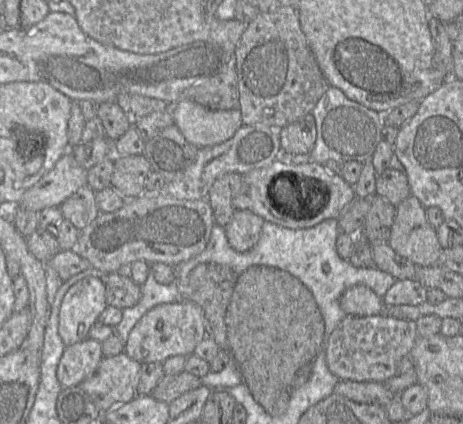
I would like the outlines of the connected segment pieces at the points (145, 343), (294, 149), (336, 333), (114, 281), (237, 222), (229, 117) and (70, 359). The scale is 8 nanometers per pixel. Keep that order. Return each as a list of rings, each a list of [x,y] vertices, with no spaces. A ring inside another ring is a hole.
[[[179,300],[173,303],[160,304],[149,310],[135,324],[124,346],[124,352],[139,363],[163,363],[167,358],[176,355],[189,356],[194,354],[195,347],[206,337],[204,326],[204,314],[202,308],[187,300]]]
[[[313,115],[278,129],[282,153],[285,156],[309,155],[314,148],[317,131]]]
[[[386,315],[346,316],[329,337],[327,366],[340,381],[383,383],[396,373],[400,361],[410,353],[418,338],[416,321]]]
[[[113,272],[105,277],[107,304],[120,309],[135,306],[141,298],[141,285],[131,277]]]
[[[235,210],[225,227],[230,246],[237,252],[246,252],[258,243],[265,220],[249,210]]]
[[[188,99],[171,106],[174,124],[185,139],[199,148],[221,144],[243,125],[240,109],[211,110]]]
[[[92,338],[67,346],[57,367],[62,388],[80,385],[91,376],[103,358],[101,342]]]

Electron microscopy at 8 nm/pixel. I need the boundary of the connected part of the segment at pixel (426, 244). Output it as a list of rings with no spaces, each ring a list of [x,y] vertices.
[[[410,195],[398,206],[388,245],[417,267],[438,263],[442,247],[435,229],[426,217],[426,208]]]

